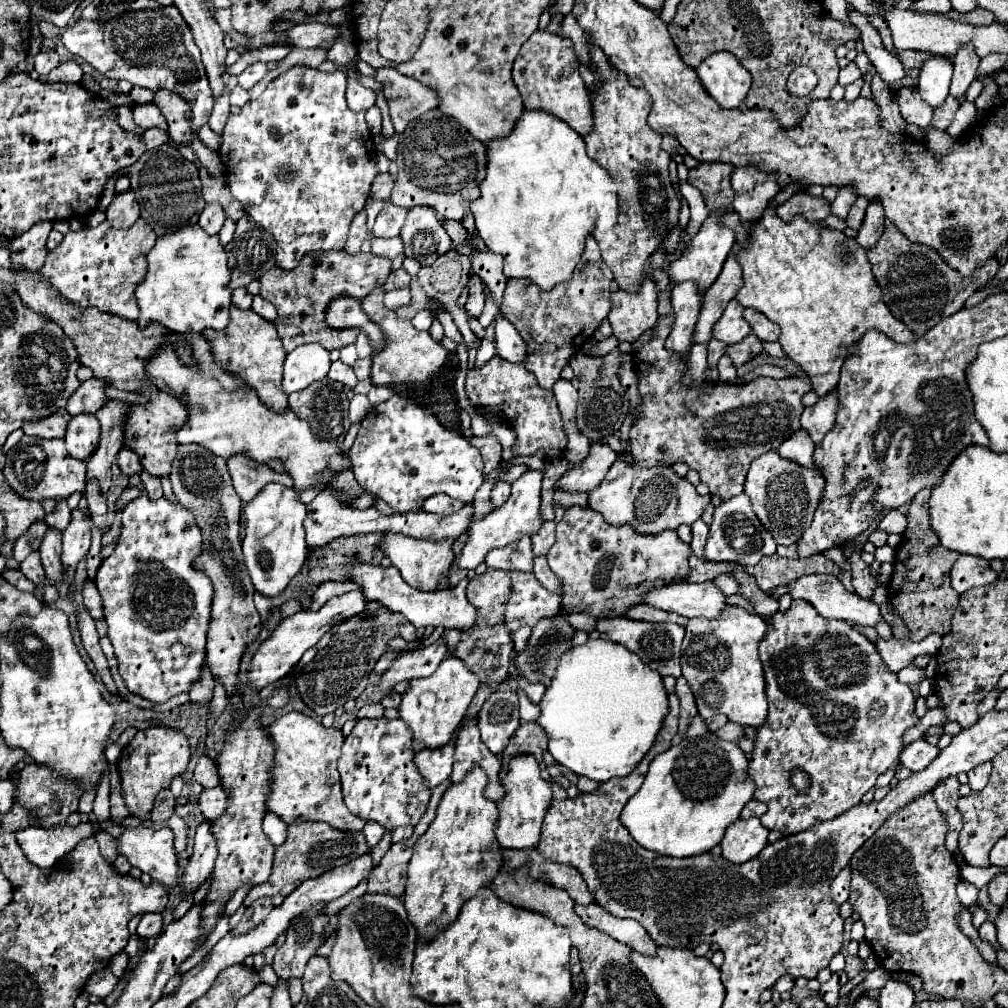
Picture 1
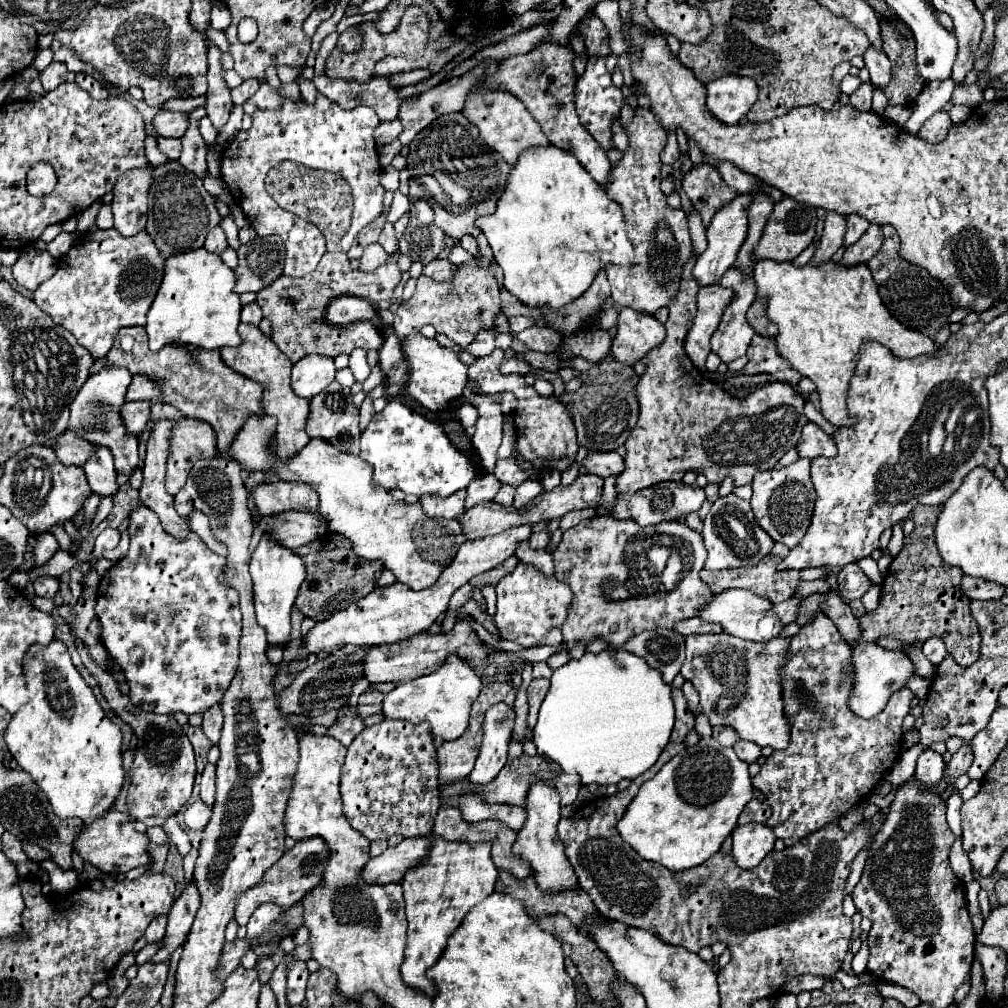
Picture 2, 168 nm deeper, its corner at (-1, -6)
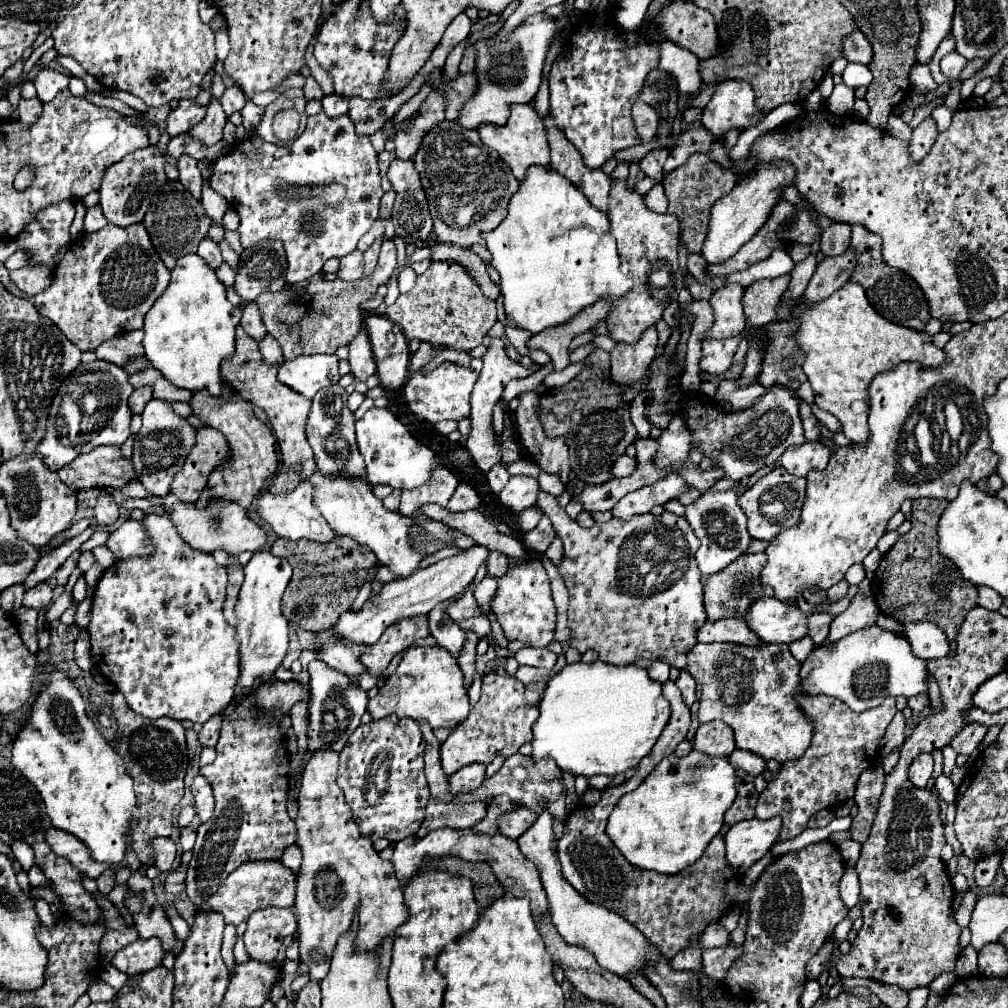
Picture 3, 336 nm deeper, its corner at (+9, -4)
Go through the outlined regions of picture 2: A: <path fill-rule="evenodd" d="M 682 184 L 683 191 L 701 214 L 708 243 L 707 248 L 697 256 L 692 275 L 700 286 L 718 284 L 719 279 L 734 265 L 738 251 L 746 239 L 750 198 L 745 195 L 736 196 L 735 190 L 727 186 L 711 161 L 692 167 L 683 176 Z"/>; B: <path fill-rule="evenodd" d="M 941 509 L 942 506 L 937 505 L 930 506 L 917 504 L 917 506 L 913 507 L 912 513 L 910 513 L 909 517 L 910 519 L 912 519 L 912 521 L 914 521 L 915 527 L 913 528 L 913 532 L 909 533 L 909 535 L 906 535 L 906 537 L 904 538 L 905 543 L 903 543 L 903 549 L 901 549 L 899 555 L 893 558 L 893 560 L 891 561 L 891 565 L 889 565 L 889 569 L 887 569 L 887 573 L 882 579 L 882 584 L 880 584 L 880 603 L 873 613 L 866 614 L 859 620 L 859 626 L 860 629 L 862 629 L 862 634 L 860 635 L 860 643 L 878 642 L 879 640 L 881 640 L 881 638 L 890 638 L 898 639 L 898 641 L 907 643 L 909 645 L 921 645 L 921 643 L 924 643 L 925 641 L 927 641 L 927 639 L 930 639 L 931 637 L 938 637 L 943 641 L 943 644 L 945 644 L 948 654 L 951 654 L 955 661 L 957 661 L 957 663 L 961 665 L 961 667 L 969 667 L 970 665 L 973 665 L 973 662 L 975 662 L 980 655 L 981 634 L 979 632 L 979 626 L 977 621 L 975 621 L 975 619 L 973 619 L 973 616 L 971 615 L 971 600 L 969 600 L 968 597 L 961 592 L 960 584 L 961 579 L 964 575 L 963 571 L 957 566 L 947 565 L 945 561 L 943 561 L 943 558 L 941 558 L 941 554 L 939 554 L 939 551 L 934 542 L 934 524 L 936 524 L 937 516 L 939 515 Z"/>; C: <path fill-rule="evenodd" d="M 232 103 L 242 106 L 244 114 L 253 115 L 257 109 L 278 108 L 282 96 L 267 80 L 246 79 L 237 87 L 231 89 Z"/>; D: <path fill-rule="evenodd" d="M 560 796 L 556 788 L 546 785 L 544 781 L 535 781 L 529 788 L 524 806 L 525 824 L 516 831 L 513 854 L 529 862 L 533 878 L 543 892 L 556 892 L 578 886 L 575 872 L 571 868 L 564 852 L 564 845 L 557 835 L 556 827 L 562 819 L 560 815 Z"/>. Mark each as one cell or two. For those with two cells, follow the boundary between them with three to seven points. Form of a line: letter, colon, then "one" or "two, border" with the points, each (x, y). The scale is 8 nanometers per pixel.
A: two, border (736, 196), (710, 219), (706, 227)
B: one
C: two, border (260, 82), (256, 91), (242, 105)
D: one

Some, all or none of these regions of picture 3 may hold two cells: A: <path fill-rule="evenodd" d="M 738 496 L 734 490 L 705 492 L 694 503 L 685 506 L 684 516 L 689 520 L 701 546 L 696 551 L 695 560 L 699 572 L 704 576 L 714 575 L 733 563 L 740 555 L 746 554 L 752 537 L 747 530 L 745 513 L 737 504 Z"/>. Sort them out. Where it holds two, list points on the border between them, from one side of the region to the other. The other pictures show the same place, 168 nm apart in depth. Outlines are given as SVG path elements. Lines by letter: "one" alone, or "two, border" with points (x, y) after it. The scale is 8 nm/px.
A: one

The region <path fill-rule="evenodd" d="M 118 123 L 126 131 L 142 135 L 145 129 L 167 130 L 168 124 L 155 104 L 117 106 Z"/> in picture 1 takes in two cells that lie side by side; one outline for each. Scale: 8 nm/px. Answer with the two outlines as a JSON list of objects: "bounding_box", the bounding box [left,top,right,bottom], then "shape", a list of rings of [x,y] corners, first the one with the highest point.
[{"bounding_box":[131,104,168,130],"shape":[[[155,104],[138,105],[131,107],[133,111],[133,119],[139,127],[145,129],[157,128],[167,130],[168,124],[160,109]]]},{"bounding_box":[116,105,145,135],"shape":[[[130,105],[116,107],[116,110],[118,111],[118,123],[120,123],[120,127],[122,127],[126,131],[136,133],[137,135],[142,135],[145,130],[135,123],[131,107],[132,106]]]}]

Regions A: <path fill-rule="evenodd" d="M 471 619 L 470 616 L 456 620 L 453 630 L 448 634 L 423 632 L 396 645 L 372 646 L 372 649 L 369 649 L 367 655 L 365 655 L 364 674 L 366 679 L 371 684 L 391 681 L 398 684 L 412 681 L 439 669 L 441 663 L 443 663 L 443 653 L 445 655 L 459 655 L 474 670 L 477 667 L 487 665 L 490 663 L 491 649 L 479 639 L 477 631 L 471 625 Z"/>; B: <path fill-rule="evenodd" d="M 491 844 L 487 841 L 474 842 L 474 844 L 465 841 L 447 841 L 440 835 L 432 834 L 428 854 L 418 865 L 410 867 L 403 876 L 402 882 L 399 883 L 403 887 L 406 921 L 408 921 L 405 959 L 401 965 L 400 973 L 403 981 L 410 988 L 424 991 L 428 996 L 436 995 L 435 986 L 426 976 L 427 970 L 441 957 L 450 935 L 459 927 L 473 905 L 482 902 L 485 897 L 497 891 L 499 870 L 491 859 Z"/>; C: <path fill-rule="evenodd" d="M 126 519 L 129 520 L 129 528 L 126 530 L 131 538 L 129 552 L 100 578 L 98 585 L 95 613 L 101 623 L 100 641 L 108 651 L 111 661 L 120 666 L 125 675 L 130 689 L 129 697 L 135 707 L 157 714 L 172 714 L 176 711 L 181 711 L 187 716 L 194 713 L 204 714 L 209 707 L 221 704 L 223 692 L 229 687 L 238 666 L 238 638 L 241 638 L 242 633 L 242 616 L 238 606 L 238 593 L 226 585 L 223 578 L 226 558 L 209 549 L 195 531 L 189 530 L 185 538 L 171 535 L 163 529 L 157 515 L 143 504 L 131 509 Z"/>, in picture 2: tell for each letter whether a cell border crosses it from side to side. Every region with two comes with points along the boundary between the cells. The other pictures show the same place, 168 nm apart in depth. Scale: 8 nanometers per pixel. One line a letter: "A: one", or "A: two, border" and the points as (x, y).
A: one
B: one
C: one

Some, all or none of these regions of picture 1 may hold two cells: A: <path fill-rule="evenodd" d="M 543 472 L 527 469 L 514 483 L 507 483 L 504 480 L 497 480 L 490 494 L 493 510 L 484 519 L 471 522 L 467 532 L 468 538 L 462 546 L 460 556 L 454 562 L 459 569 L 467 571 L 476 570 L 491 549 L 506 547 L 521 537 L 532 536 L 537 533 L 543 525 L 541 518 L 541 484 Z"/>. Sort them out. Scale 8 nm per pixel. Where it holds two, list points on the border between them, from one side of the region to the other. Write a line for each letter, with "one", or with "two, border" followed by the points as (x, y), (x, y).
A: two, border (511, 484), (509, 495), (505, 501), (500, 506), (493, 508)

